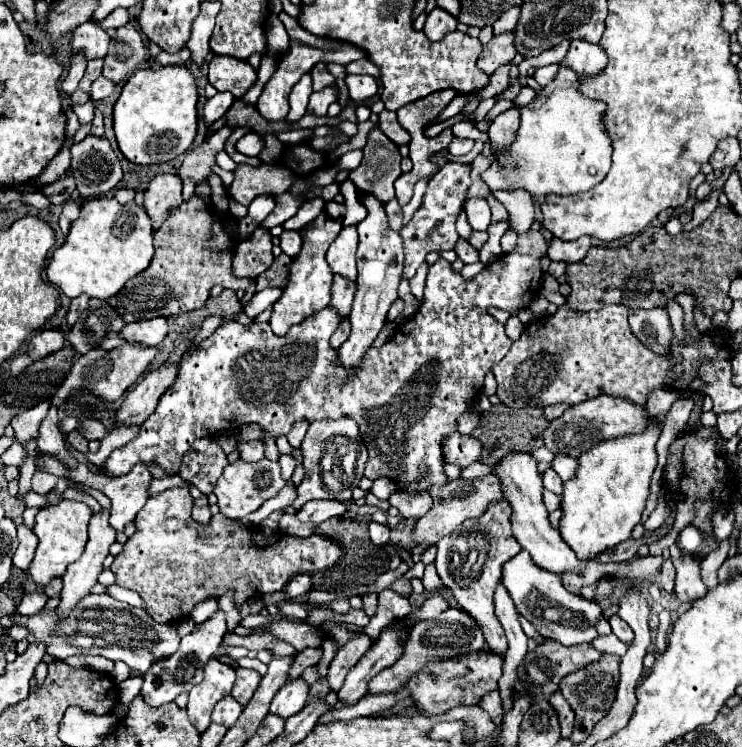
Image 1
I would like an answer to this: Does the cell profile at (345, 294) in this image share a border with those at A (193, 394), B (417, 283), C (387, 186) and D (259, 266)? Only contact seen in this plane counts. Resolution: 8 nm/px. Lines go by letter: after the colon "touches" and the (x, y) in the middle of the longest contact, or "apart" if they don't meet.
A: touches (337, 311)
B: apart
C: apart
D: apart

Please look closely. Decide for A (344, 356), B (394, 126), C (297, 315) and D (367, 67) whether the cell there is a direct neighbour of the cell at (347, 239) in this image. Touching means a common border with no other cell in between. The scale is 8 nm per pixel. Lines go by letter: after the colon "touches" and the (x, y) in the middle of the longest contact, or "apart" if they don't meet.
A: touches (356, 251)
B: apart
C: touches (327, 252)
D: apart

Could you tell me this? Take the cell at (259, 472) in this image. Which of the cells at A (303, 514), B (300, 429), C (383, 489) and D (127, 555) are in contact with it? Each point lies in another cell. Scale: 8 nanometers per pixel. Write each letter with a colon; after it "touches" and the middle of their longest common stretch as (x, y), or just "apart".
A: apart
B: apart
C: apart
D: touches (227, 516)

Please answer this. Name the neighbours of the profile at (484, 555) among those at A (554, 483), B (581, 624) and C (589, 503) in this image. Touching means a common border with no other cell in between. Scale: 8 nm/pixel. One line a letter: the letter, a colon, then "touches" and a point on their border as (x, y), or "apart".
A: apart
B: touches (507, 562)
C: apart

